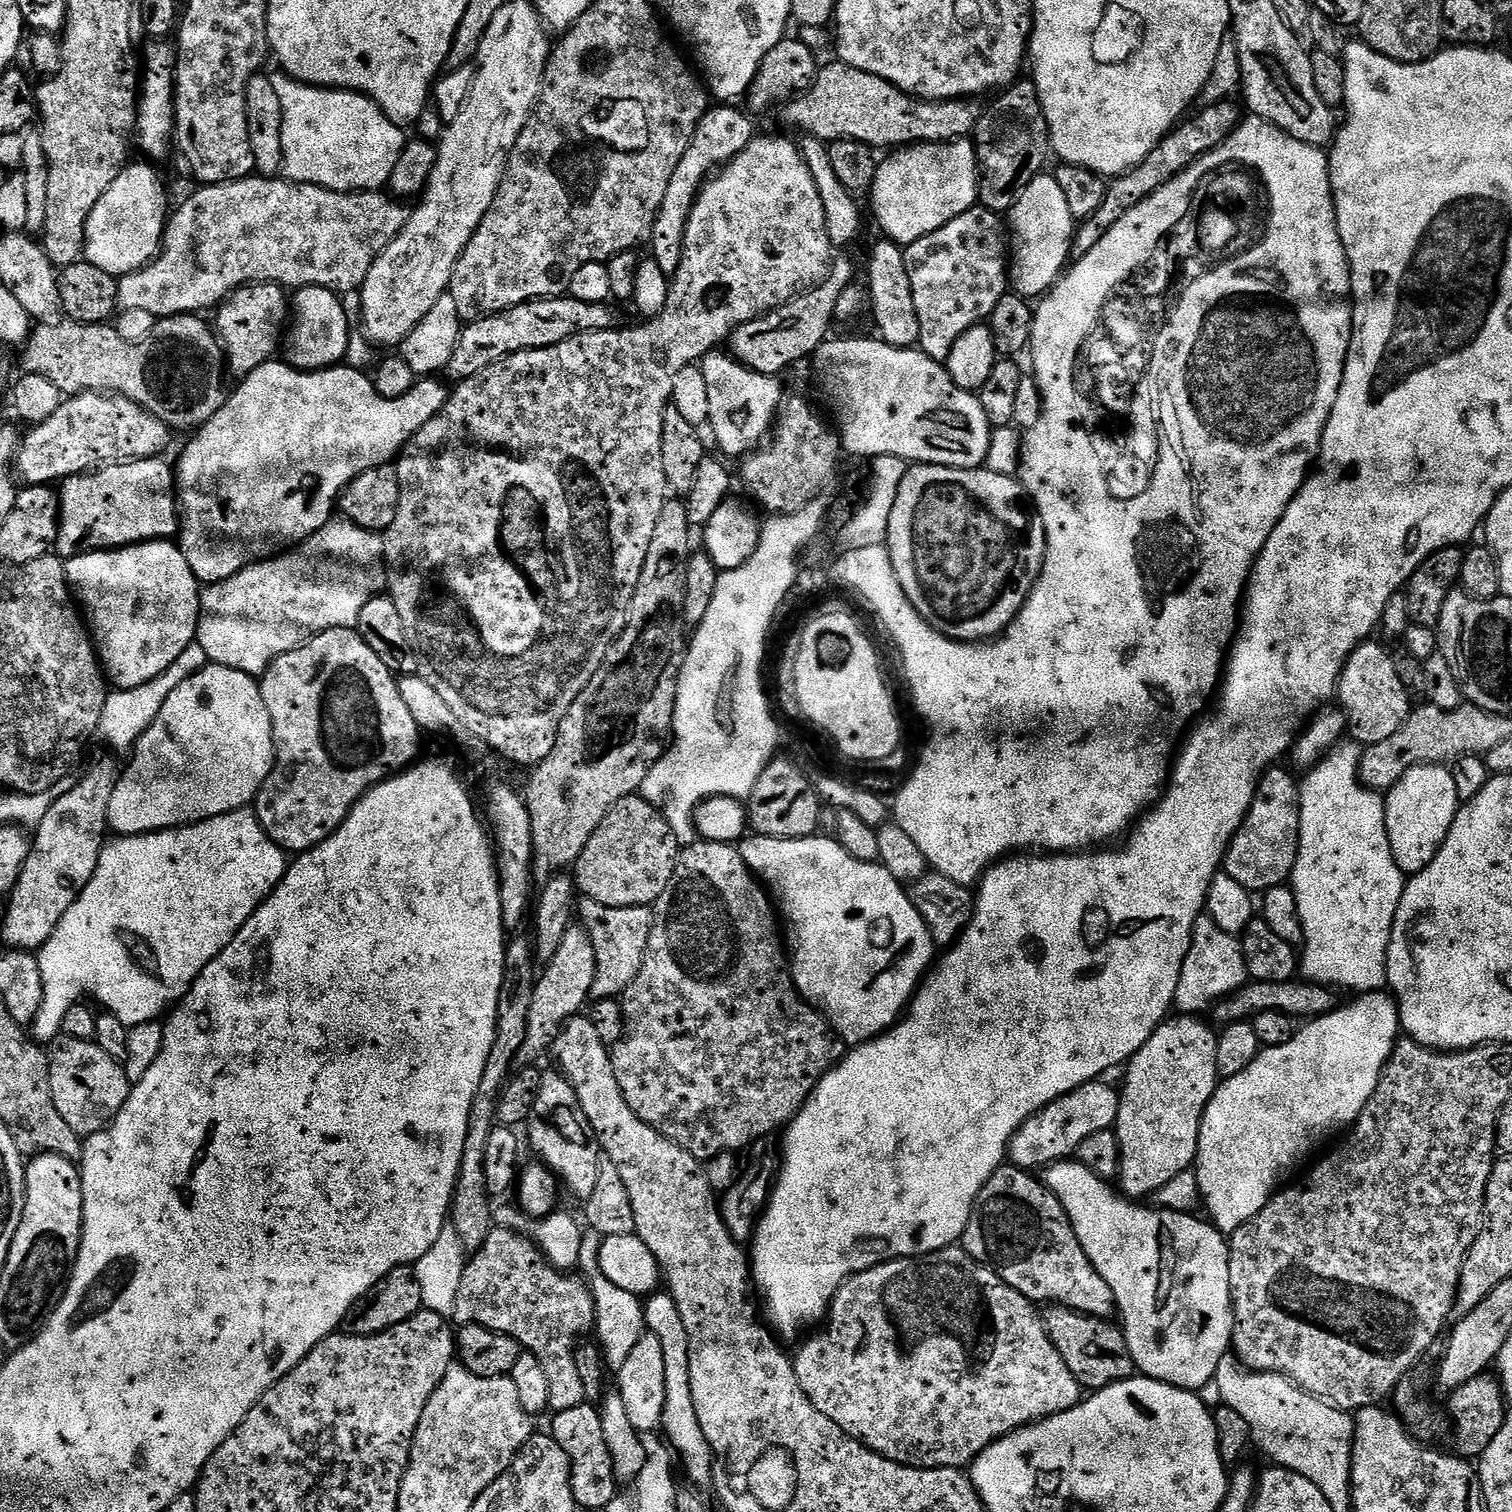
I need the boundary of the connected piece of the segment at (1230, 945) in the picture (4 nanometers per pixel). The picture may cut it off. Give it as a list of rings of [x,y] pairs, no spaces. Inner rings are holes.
[[[1201,916],[1196,920],[1192,933],[1191,946],[1179,971],[1178,984],[1175,987],[1173,1007],[1182,1014],[1200,1014],[1217,1000],[1232,995],[1247,981],[1244,960],[1231,935],[1219,930],[1210,918]]]

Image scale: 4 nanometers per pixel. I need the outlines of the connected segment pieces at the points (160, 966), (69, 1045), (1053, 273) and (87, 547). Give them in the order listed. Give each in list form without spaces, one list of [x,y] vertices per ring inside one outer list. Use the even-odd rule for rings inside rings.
[[[241,810],[227,812],[221,816],[203,820],[198,824],[188,824],[187,827],[179,830],[148,832],[145,836],[122,836],[113,839],[113,844],[105,843],[100,849],[94,878],[90,878],[90,882],[84,887],[82,894],[74,902],[74,906],[70,906],[70,910],[66,910],[66,914],[62,914],[62,922],[58,922],[54,934],[50,934],[48,941],[38,950],[42,1004],[36,1019],[30,1025],[30,1032],[33,1032],[31,1035],[33,1037],[36,1035],[37,1041],[59,1037],[62,1018],[66,1018],[70,1009],[77,1007],[83,1001],[80,1000],[83,996],[89,996],[90,999],[97,1000],[102,1007],[108,1008],[104,1010],[115,1016],[116,1021],[125,1029],[159,1021],[191,990],[193,982],[199,978],[202,970],[206,970],[206,966],[210,962],[214,962],[214,958],[218,958],[218,954],[222,954],[222,950],[226,950],[226,946],[236,937],[238,930],[242,930],[242,926],[246,926],[246,922],[254,914],[254,910],[258,910],[258,906],[262,906],[264,899],[273,892],[278,886],[278,882],[282,882],[282,878],[288,873],[289,857],[283,849],[261,839],[258,835],[259,832],[260,824],[257,823],[255,815],[251,811]]]
[[[65,1039],[61,1048],[56,1048],[47,1057],[48,1092],[52,1095],[53,1113],[79,1138],[93,1136],[112,1123],[122,1110],[130,1091],[123,1067],[113,1057],[87,1040]]]
[[[1043,172],[1032,179],[1016,197],[1006,219],[1009,287],[1015,295],[1024,299],[1037,299],[1045,295],[1063,273],[1071,257],[1072,238],[1076,229],[1076,222],[1067,209],[1066,198],[1055,175]]]
[[[153,458],[150,460],[132,460],[128,464],[110,464],[107,468],[93,470],[82,476],[70,476],[63,481],[58,488],[58,499],[60,502],[60,518],[56,530],[55,551],[61,557],[71,558],[81,556],[83,552],[103,552],[105,550],[115,550],[126,548],[130,544],[146,544],[149,540],[168,540],[177,535],[180,527],[180,518],[176,506],[176,474],[171,463],[167,464],[167,459]]]

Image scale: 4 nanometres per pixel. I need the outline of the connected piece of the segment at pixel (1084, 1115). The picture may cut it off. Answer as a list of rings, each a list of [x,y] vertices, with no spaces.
[[[1093,1082],[1084,1084],[1081,1088],[1076,1088],[1070,1094],[1058,1098],[1054,1102],[1047,1104],[1041,1112],[1036,1112],[1028,1119],[1023,1126],[1012,1136],[1011,1142],[1008,1143],[1007,1159],[1011,1167],[1019,1170],[1043,1170],[1049,1164],[1059,1164],[1075,1157],[1078,1146],[1090,1138],[1090,1134],[1107,1132],[1115,1125],[1118,1106],[1120,1105],[1120,1093],[1114,1087],[1104,1084],[1105,1082]]]

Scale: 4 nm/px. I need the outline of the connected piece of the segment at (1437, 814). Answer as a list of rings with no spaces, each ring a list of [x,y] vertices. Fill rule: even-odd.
[[[1423,764],[1406,770],[1397,784],[1388,789],[1384,801],[1384,835],[1392,863],[1405,874],[1426,870],[1438,854],[1458,811],[1452,772],[1439,764]]]

